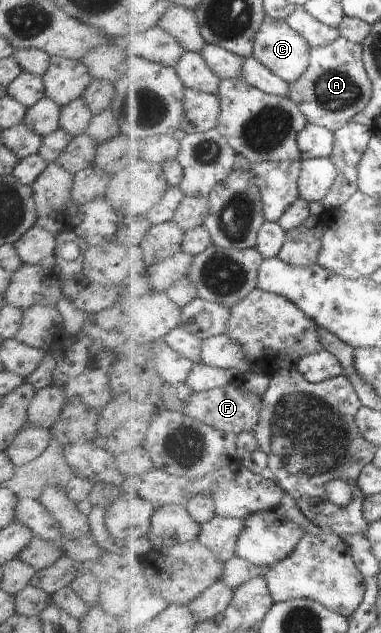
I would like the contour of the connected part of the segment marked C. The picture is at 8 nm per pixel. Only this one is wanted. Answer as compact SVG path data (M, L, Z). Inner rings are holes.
M268 16L255 40L254 56L292 84L311 67L311 44L284 19Z

